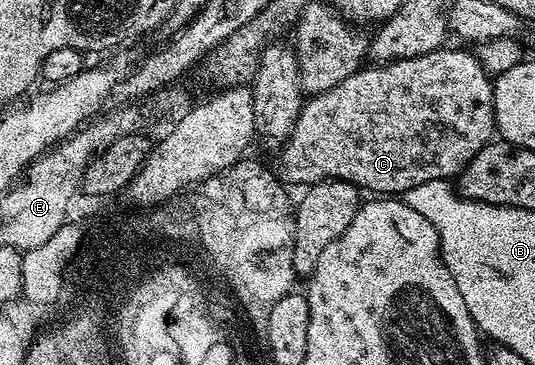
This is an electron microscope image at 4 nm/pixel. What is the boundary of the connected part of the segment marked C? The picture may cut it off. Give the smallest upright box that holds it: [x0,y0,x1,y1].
[280,49,496,197]

